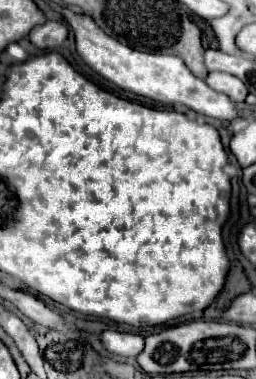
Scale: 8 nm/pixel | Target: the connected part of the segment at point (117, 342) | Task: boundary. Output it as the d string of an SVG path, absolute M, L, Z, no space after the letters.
M105 330L101 334L101 342L111 354L117 354L117 356L137 356L143 350L143 338L131 332Z

